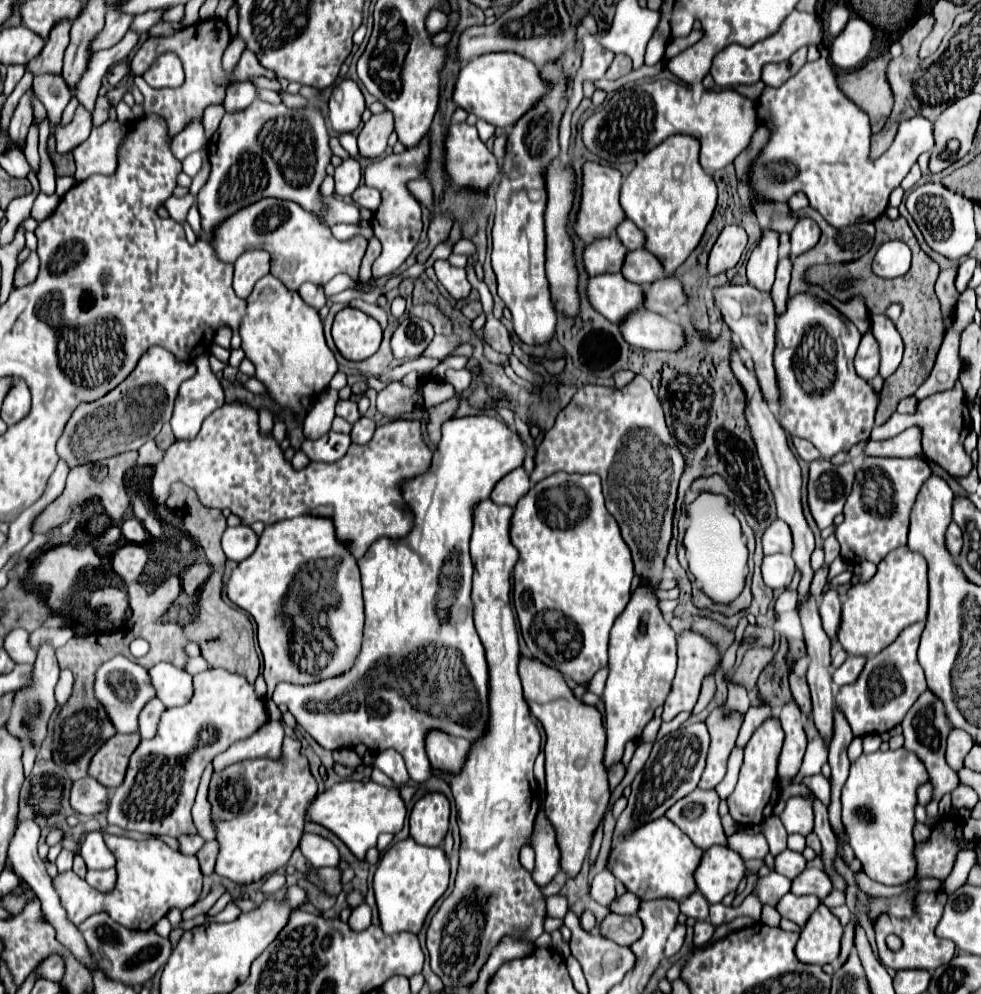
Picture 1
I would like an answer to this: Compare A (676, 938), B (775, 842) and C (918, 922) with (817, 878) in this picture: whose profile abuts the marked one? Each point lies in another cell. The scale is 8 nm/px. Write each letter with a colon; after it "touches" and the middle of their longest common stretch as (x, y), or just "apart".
A: apart
B: apart
C: apart

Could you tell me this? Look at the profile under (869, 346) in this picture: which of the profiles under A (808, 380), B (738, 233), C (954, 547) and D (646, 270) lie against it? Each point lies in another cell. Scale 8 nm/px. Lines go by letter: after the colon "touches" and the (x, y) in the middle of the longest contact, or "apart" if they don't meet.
A: touches (853, 362)
B: apart
C: apart
D: apart

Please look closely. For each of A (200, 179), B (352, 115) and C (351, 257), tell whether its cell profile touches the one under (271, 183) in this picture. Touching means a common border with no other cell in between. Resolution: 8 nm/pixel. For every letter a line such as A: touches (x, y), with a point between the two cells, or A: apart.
A: touches (208, 176)
B: touches (326, 119)
C: touches (273, 197)

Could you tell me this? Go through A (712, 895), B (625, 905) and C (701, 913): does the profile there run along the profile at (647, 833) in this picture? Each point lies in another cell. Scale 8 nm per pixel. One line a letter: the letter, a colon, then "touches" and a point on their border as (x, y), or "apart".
A: touches (696, 870)
B: touches (635, 894)
C: touches (688, 896)

